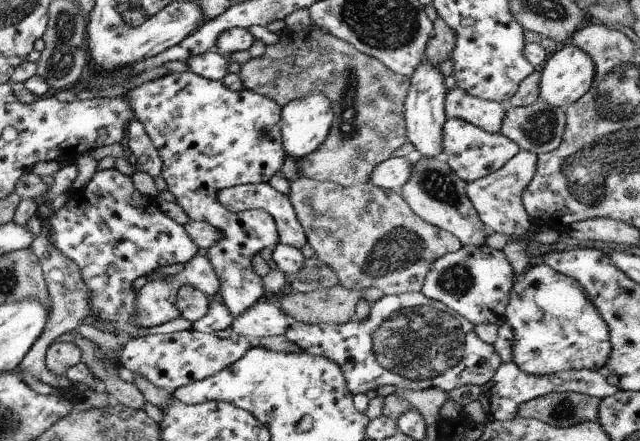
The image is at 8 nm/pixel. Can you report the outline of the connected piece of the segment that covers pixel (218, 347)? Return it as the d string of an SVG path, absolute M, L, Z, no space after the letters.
M190 328L169 334L152 334L125 340L117 355L119 366L141 375L155 387L162 387L171 393L179 386L198 382L219 373L237 359L241 359L249 348L249 343L243 336L219 338L211 333Z

